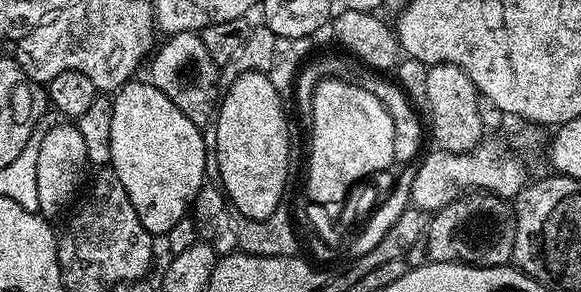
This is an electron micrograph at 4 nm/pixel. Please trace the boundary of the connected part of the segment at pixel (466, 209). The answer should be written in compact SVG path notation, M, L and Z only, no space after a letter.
M464 194L452 200L429 219L422 248L428 251L427 259L434 264L471 264L473 268L502 268L512 260L516 214L507 199L491 194Z

